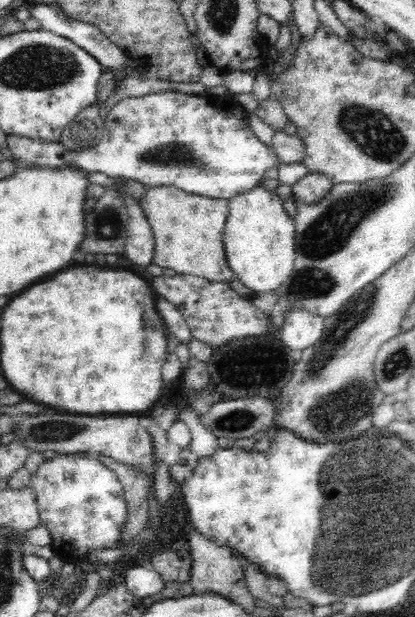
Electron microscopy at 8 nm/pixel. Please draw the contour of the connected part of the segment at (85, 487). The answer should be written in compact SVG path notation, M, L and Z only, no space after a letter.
M57 453L55 457L45 460L32 474L31 485L35 489L35 501L41 524L49 530L53 552L63 562L79 565L87 560L93 550L115 548L127 518L124 486L115 471L101 462L97 455Z

